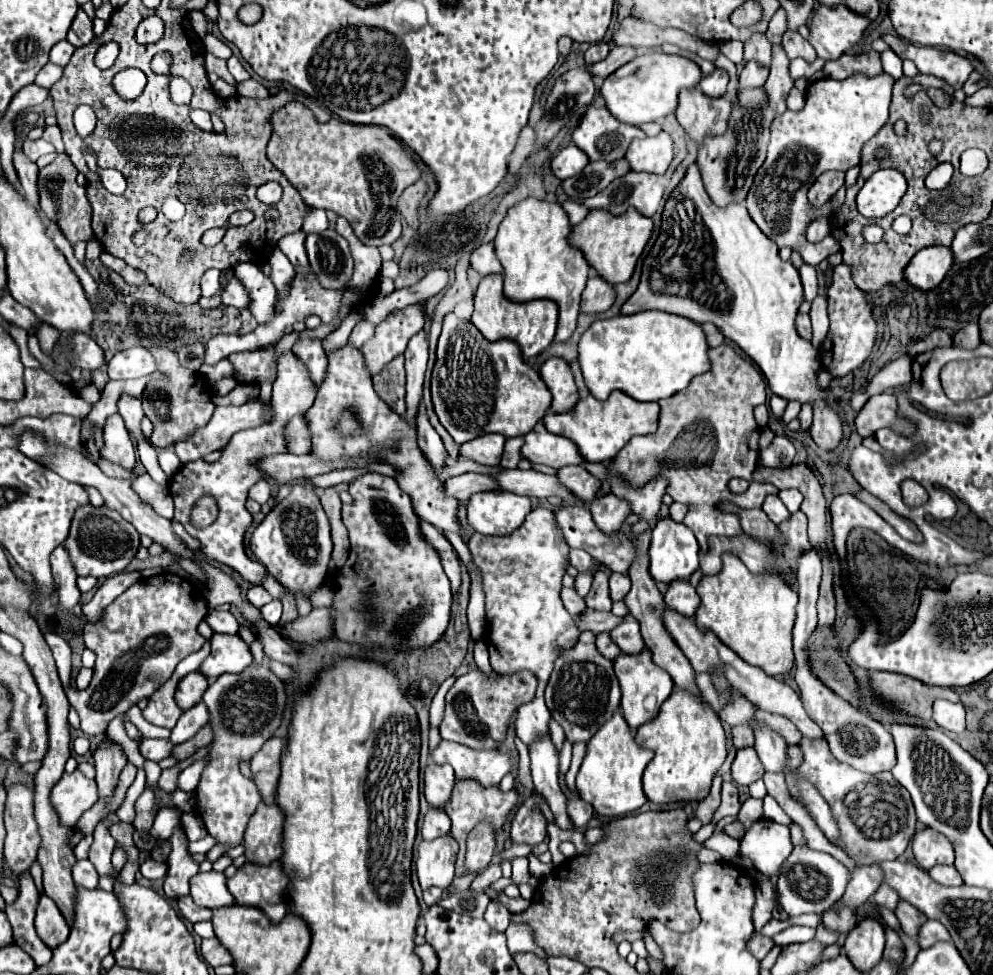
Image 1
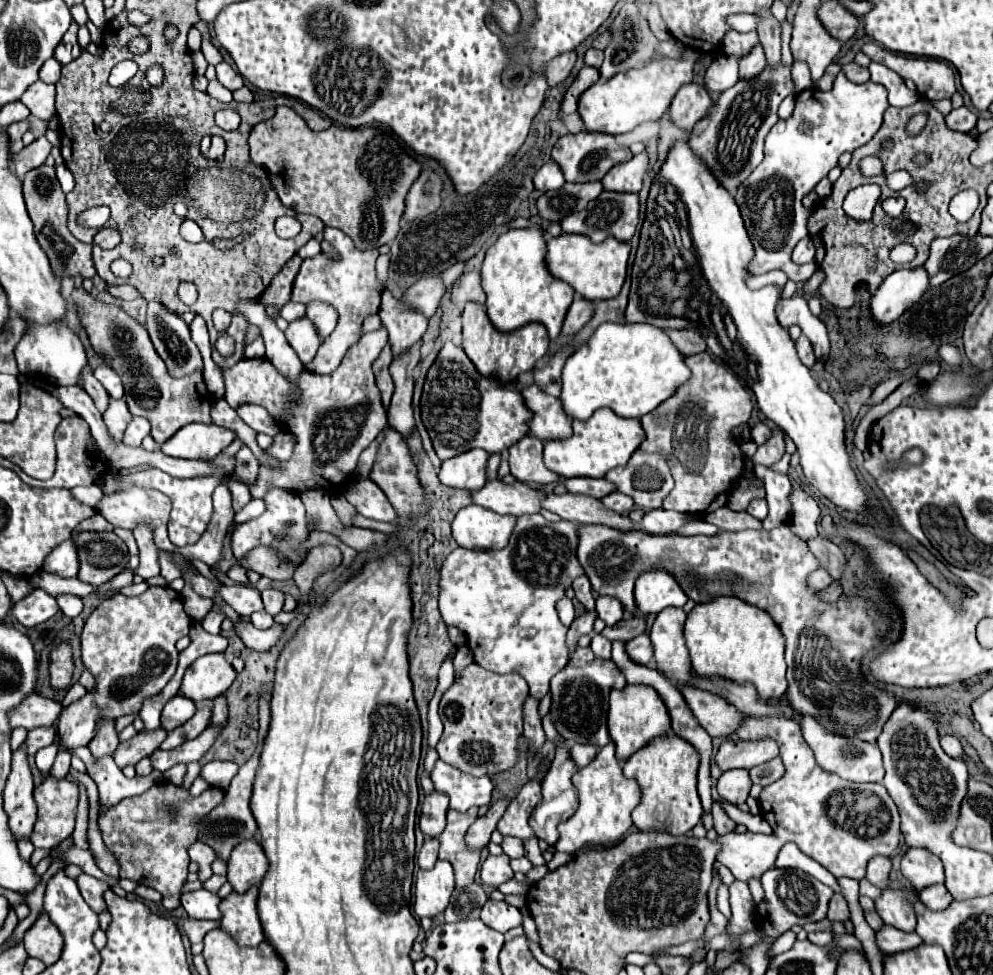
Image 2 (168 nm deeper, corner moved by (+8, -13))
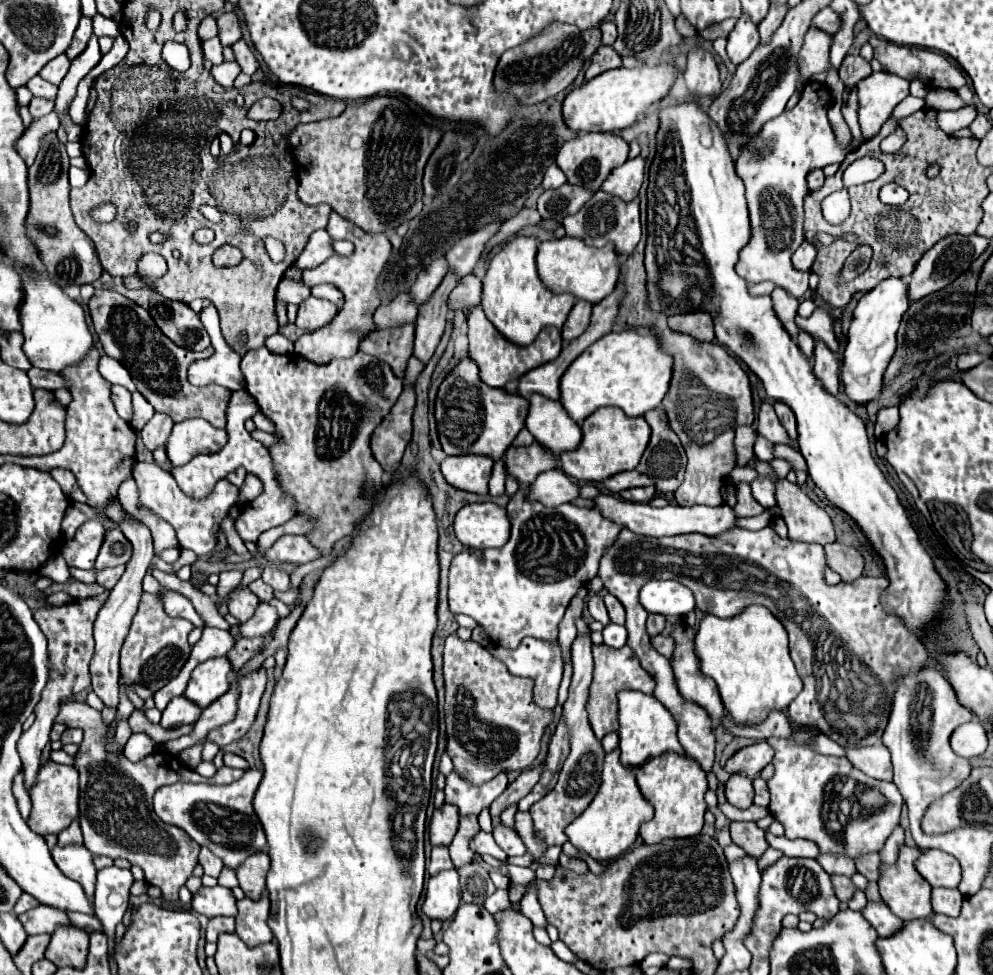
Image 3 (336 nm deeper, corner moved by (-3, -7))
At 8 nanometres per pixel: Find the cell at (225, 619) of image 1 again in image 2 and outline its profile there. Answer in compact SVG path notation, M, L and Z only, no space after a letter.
M211 610L211 612L205 616L205 620L203 620L203 628L205 628L207 632L211 632L211 634L219 634L219 632L221 632L221 622L223 622L223 614Z

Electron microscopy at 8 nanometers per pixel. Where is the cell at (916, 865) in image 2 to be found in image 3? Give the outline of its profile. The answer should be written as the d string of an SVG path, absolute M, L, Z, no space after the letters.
M922 850L916 870L932 888L956 888L960 884L960 864L940 850Z

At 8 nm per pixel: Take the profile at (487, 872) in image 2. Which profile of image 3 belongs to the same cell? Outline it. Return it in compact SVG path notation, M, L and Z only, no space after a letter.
M502 822L494 826L492 834L494 834L496 844L498 844L508 856L522 856L522 854L526 852L526 846L524 846L522 838L518 836L518 832L512 830L512 828L508 828L508 826L504 826Z

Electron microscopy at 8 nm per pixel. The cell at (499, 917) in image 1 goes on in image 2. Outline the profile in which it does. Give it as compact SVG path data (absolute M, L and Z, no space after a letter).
M489 898L481 908L481 920L485 926L505 934L509 928L521 926L521 912L507 902L495 902Z

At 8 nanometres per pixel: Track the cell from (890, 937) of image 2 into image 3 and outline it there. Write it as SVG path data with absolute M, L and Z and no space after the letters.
M868 900L866 908L862 910L862 916L874 926L878 936L884 936L884 938L890 936L892 932L900 930L900 926L902 926L902 920L898 916L894 916L886 904L878 904L878 902Z

